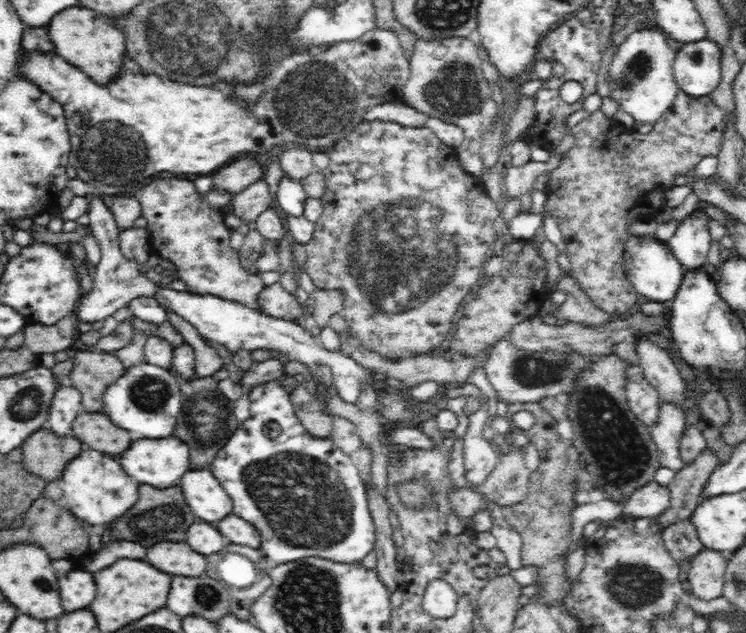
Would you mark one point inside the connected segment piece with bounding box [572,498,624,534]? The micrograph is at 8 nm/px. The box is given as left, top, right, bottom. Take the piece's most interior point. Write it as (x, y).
(607, 511)

